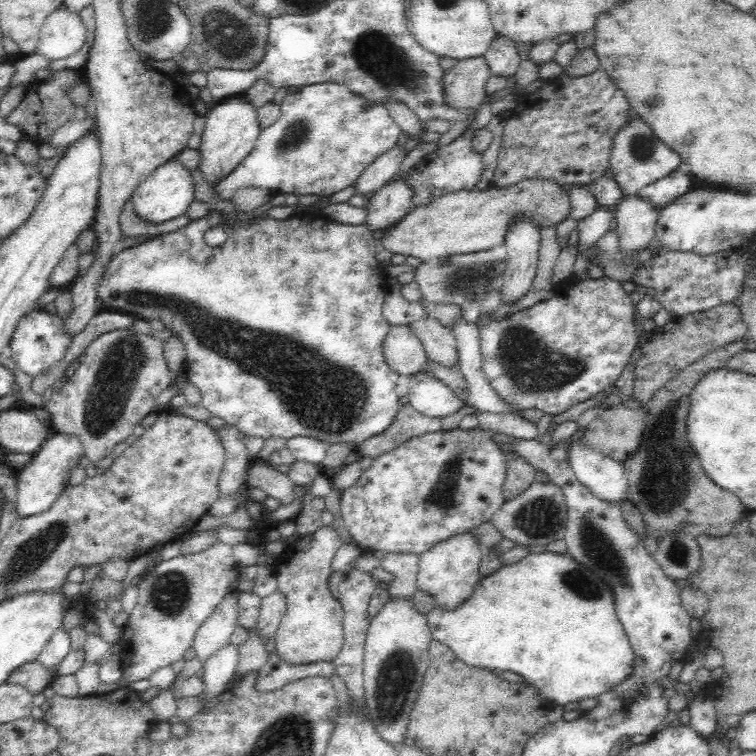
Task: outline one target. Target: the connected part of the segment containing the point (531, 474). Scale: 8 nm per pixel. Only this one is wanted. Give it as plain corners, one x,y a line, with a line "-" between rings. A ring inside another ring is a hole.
510,449
506,450
505,459
507,470
503,495
505,500
510,500
536,482
537,470
524,457

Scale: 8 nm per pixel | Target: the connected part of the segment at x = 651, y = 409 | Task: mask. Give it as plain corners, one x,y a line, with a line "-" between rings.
746,338
735,340
730,344
721,346
716,350
705,354
700,360
689,364
678,371
662,388
659,388
652,398
645,403
645,425
637,451
624,463
624,470
629,485
627,497
636,504
636,508
642,512
646,528
660,538
672,532
684,532
694,535
712,535
716,537
727,536
738,524
742,516
749,514
750,509
742,504
742,501
730,492
720,490
718,486
712,486
712,482
706,478
706,474
698,466
697,456
692,450
687,439
687,416
690,408
690,394
694,387
712,370
723,368
725,362
735,354
746,350

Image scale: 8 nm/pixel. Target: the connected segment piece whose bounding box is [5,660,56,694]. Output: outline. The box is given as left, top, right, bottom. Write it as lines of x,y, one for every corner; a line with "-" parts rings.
38,660
28,662
18,666
16,670
10,672
6,677
6,682
10,684
20,685
32,694
42,693
42,691
50,686
52,680
56,678
53,669
48,669

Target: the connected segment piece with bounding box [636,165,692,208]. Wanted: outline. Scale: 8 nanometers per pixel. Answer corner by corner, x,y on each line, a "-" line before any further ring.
682,165
656,183
638,190
636,195
646,198
660,208
664,208
667,204
674,202
676,198
680,198
690,191
692,191
692,175

